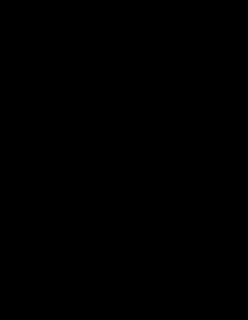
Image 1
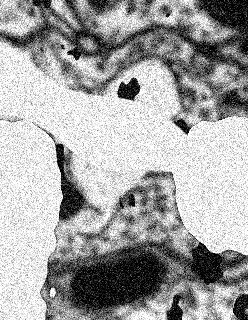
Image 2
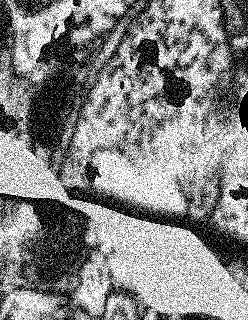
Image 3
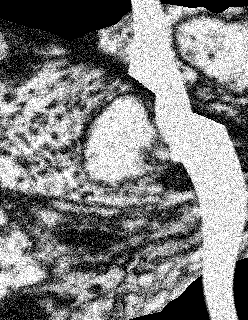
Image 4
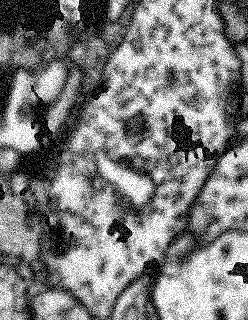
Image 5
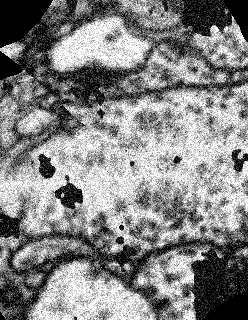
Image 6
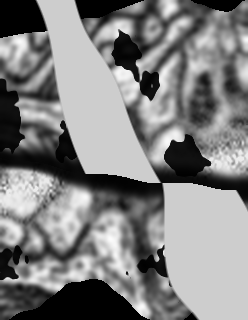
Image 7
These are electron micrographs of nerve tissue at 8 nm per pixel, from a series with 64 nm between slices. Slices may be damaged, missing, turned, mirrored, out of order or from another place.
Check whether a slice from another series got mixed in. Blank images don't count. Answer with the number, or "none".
7

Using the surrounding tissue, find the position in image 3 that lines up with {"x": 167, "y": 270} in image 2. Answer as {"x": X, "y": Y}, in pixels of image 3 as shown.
{"x": 82, "y": 63}

